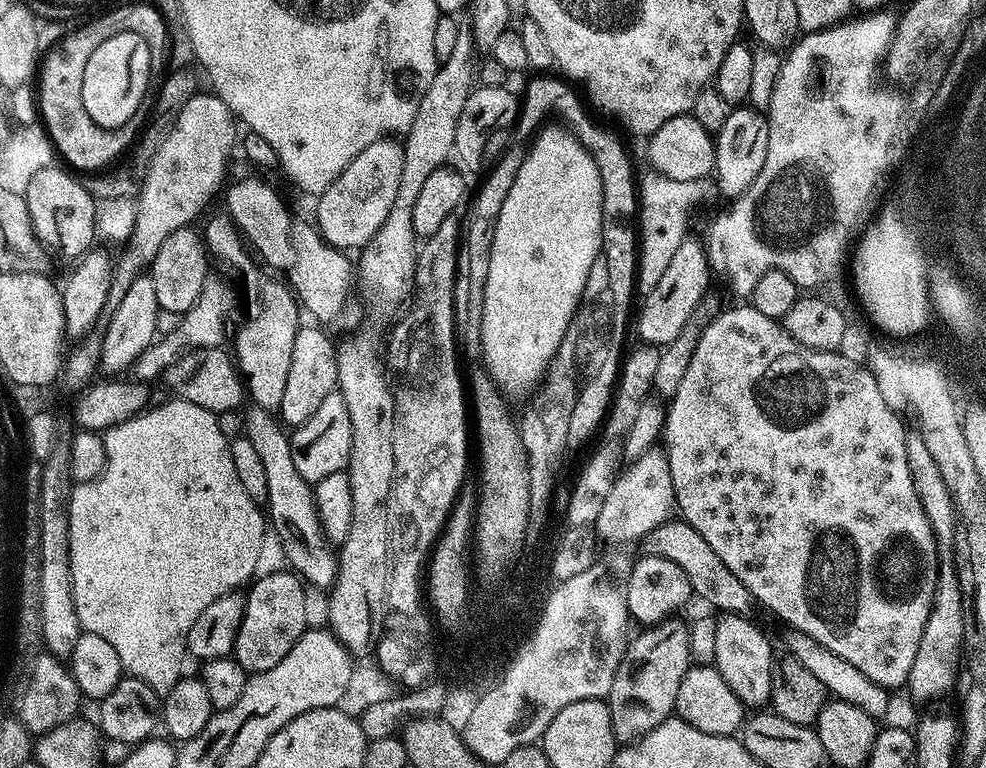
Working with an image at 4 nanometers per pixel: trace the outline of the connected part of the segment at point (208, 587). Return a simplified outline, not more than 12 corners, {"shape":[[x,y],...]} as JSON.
{"shape":[[217,413],[103,433],[68,502],[81,629],[166,694],[266,535]]}

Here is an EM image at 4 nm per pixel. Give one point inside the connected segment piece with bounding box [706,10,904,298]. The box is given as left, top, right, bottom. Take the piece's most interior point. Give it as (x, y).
(831, 127)

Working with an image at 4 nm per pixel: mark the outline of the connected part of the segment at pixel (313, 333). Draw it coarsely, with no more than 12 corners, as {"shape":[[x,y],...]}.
{"shape":[[323,327],[294,334],[278,416],[295,426],[338,388]]}

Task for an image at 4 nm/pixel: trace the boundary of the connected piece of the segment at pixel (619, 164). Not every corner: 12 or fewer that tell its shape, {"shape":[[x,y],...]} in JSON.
{"shape":[[567,90],[554,112],[602,178],[608,224],[633,220],[638,176],[624,144]]}

